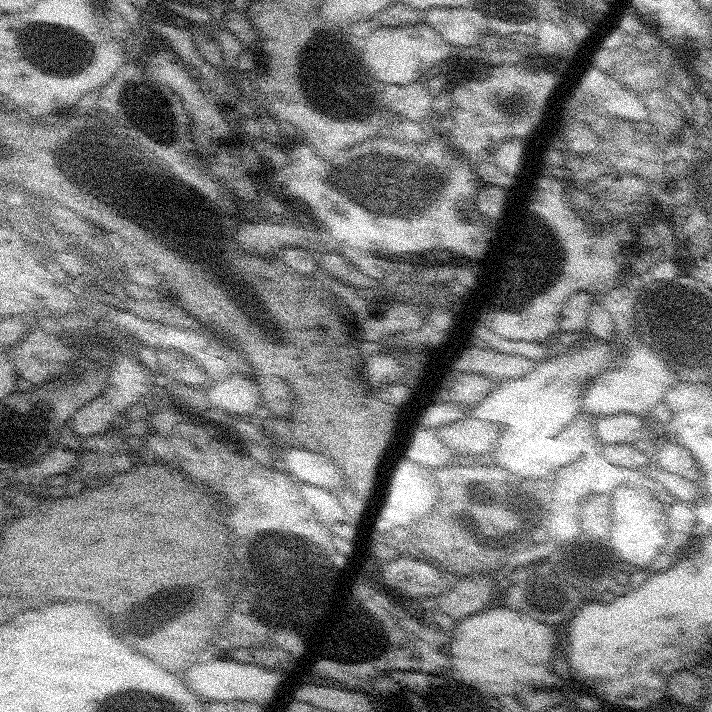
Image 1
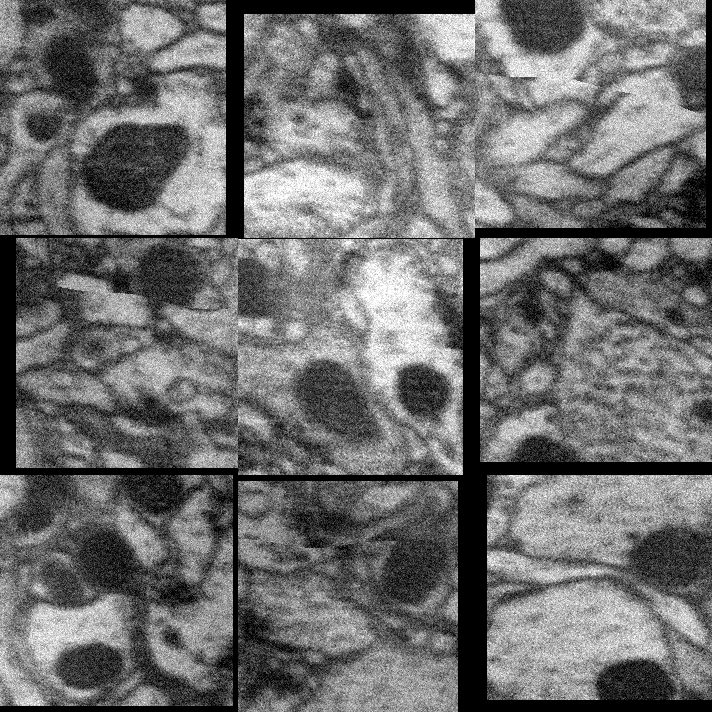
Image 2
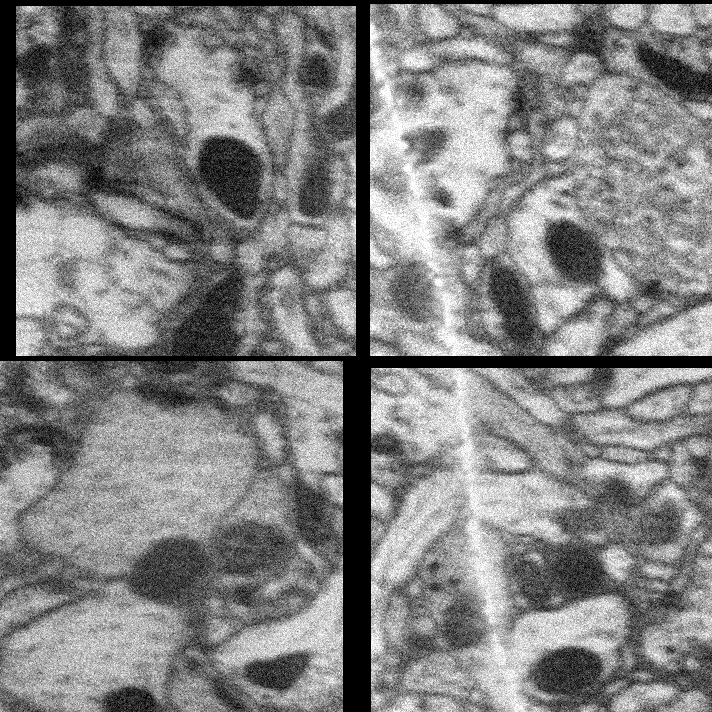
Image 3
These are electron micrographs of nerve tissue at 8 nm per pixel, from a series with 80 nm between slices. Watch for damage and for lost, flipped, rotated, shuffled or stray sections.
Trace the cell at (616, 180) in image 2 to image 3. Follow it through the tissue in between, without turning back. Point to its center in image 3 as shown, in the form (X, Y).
(665, 403)

